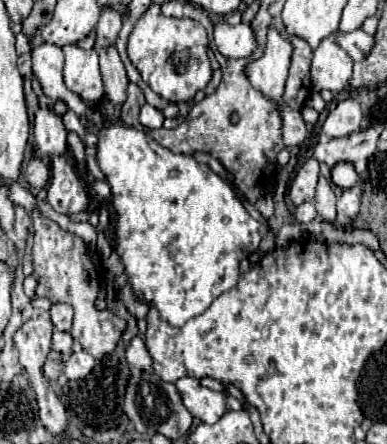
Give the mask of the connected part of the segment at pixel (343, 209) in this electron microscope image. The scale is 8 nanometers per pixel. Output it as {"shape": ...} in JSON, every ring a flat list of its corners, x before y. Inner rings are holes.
{"shape":[[344,190,336,202,336,208,338,208,338,220,340,222,346,218,354,218,358,214,358,208,360,208,360,194]]}

